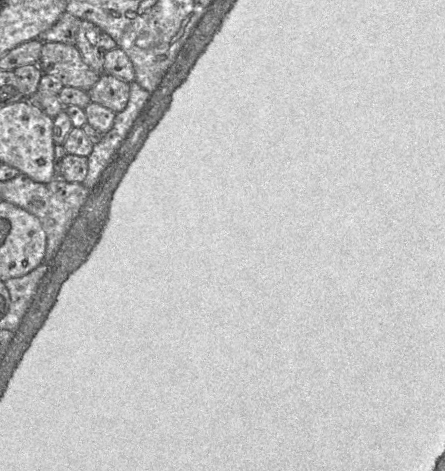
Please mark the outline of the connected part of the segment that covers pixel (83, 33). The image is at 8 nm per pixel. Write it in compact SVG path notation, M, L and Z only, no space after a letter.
M81 20L75 46L81 53L84 61L95 71L104 73L105 50L101 47L102 30L92 22Z

